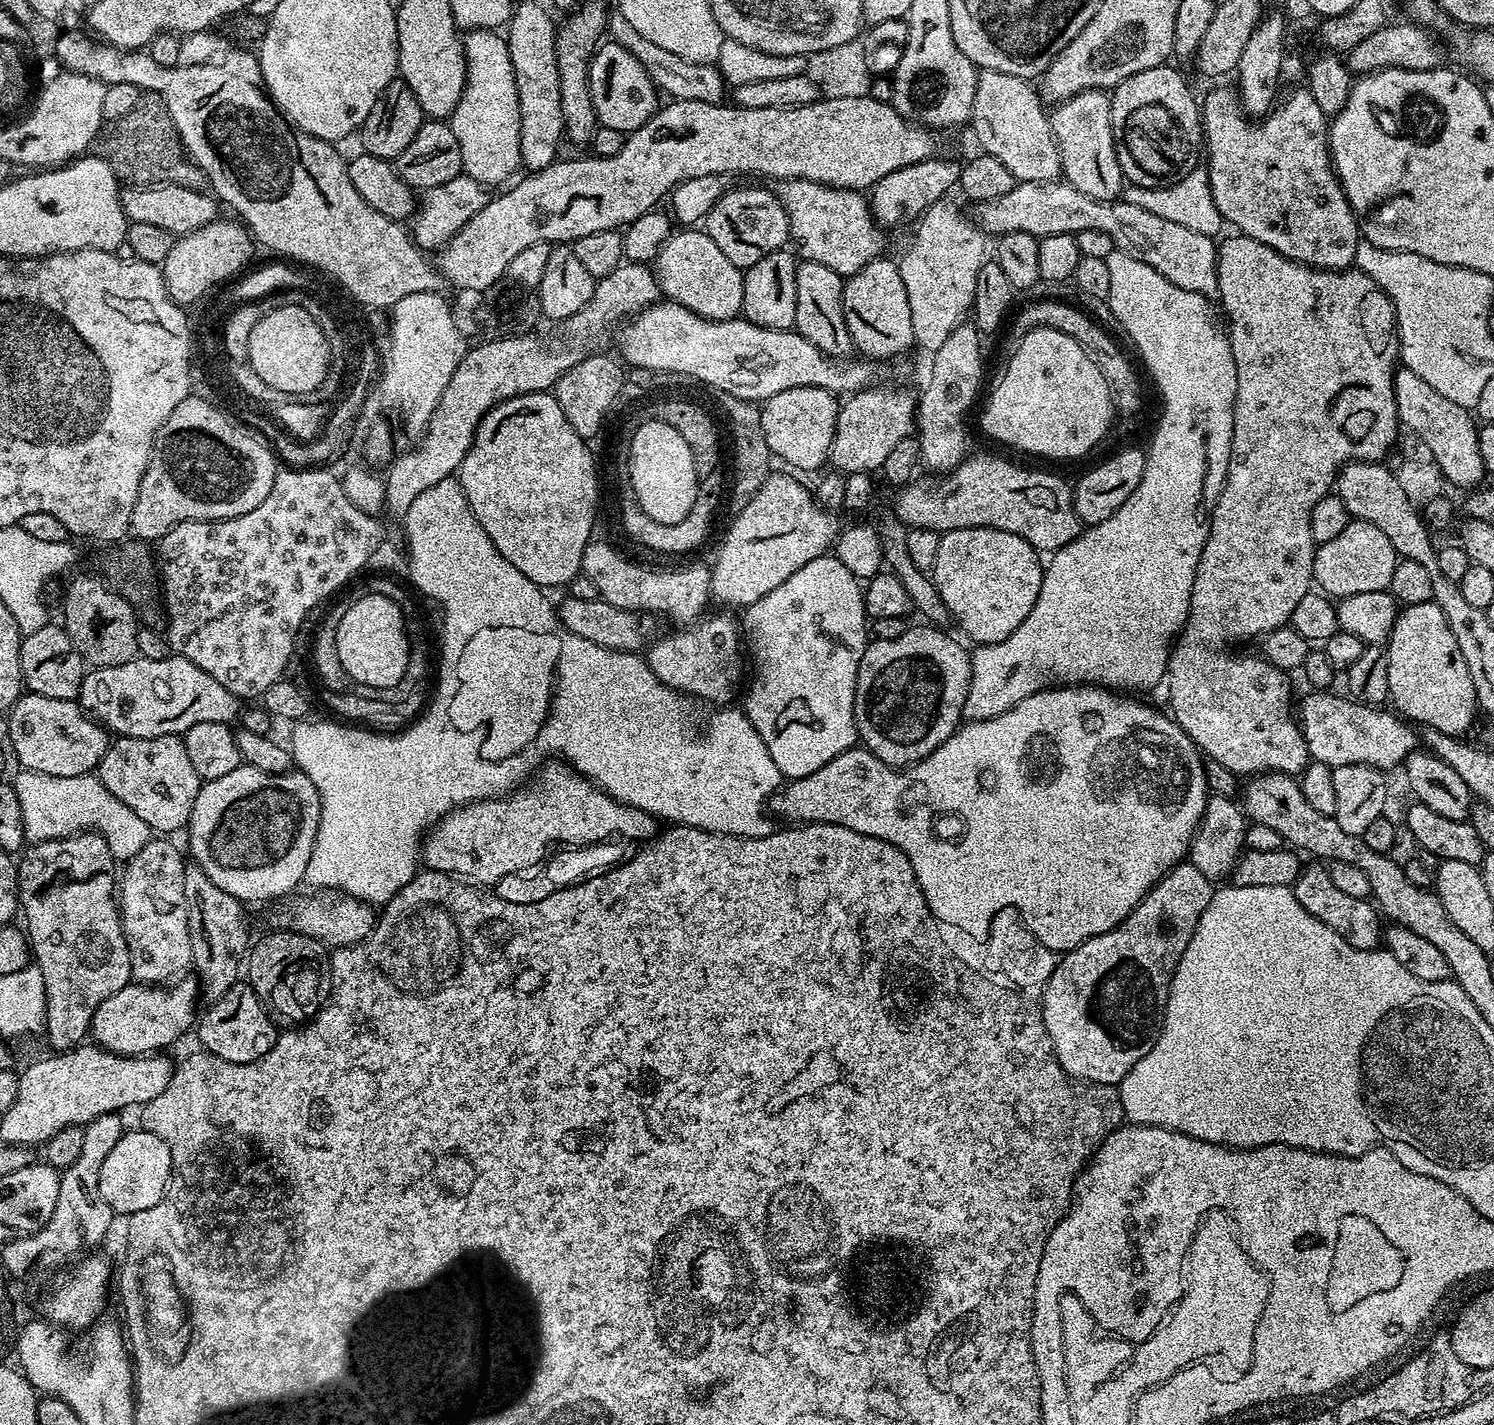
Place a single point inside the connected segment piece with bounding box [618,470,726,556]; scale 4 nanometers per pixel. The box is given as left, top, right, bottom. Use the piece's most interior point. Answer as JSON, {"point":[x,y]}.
{"point":[685,536]}

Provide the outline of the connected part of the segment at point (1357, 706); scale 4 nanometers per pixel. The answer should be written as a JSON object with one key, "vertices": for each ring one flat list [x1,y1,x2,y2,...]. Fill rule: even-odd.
{"vertices":[[1312,690,1309,693,1301,704,1299,701,1298,723,1312,760,1333,769,1351,764,1369,764,1371,768,1389,770,1395,764,1396,767,1403,765,1417,751,1417,729,1407,719,1391,711,1383,712,1383,707,1362,704,1344,694,1335,696,1332,690]]}

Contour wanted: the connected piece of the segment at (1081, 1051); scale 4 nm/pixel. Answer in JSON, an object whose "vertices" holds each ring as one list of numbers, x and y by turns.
{"vertices":[[1190,862,1175,864,1114,930,1082,942,1075,950,1065,952,1057,959,1056,969,1046,982,1044,999,1038,1007,1044,1015,1058,1062,1068,1076,1090,1084,1116,1086,1127,1081,1130,1070,1150,1054,1160,1033,1174,970,1182,954,1186,954,1190,938,1194,938,1202,910,1210,906,1213,891,1213,881,1208,880,1198,866]]}

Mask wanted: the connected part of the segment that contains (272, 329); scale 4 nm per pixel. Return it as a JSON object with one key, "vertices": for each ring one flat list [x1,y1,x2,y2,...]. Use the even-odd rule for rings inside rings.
{"vertices":[[290,308,254,326,250,333,246,364,258,378,266,382,266,386,272,386,276,391,285,391,286,394,305,393,319,386,325,354,322,337,319,330,314,330,311,319,298,314,297,308]]}

